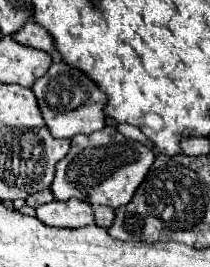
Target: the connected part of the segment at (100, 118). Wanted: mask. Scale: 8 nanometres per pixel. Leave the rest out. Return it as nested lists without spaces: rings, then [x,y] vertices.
[[[54,61],[50,69],[34,83],[32,91],[38,99],[46,127],[54,137],[74,137],[78,133],[90,135],[106,125],[106,93],[102,93],[98,85],[94,85],[94,81],[90,81],[90,77],[86,77],[80,69],[66,65],[64,61]]]

